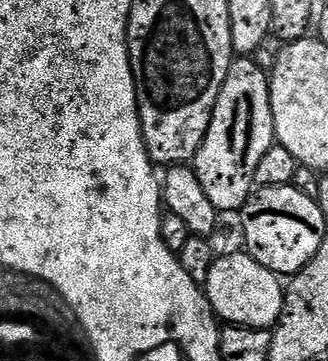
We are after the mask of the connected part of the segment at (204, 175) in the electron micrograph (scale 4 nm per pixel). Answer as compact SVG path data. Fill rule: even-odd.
M240 56L233 61L232 66L226 72L226 80L218 92L218 100L212 109L210 128L202 140L194 159L194 169L202 189L206 196L210 196L210 204L214 204L217 212L224 210L243 211L244 205L254 193L254 183L258 164L262 156L270 152L270 148L276 142L276 129L274 128L274 116L270 108L270 88L268 87L269 75L256 63L252 56Z

